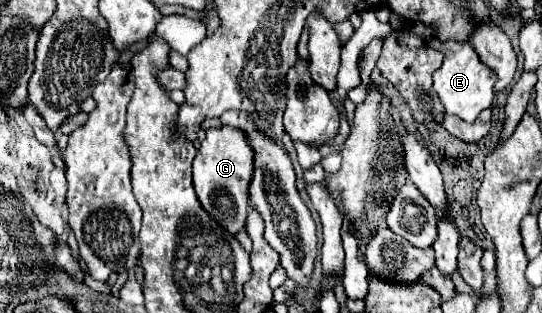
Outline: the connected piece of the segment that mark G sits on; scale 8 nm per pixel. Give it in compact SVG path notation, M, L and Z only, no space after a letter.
M222 124L220 128L206 130L206 140L200 144L198 154L192 162L194 190L202 206L230 232L236 234L244 228L246 214L250 208L250 180L254 170L254 150L244 130Z

